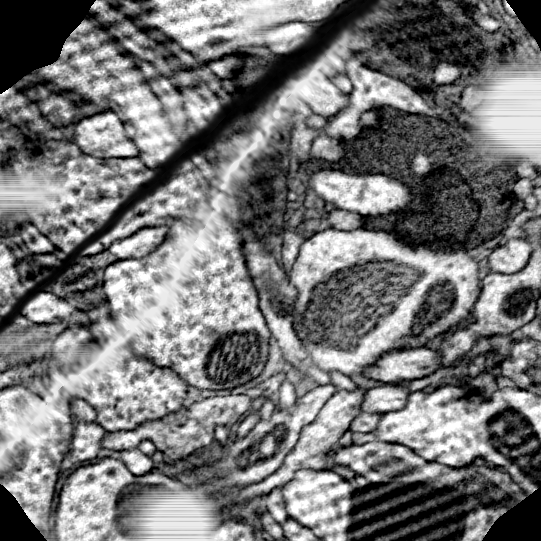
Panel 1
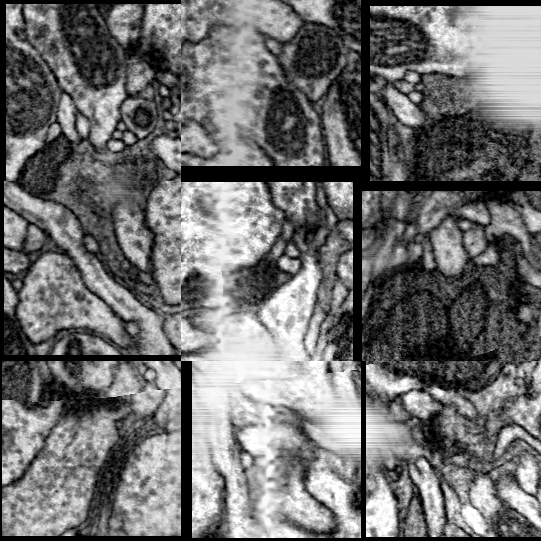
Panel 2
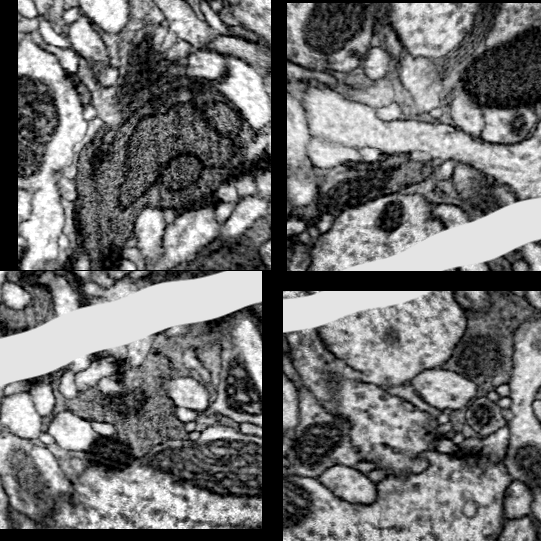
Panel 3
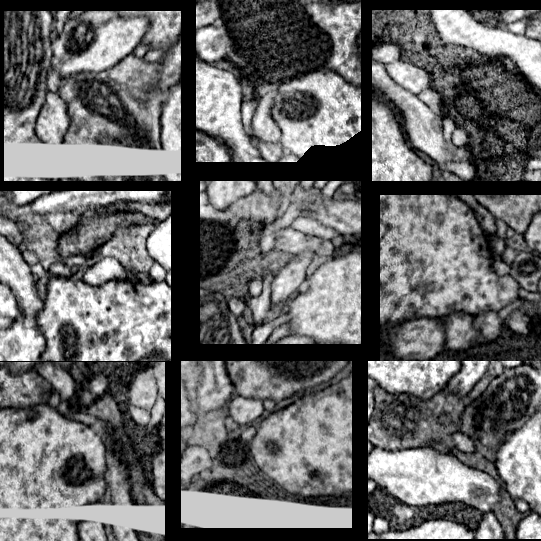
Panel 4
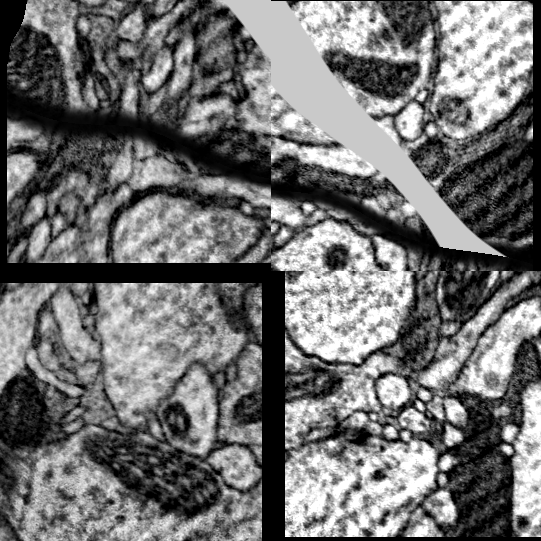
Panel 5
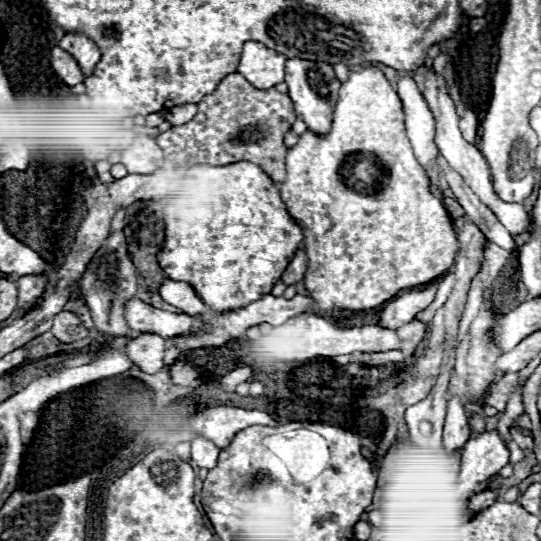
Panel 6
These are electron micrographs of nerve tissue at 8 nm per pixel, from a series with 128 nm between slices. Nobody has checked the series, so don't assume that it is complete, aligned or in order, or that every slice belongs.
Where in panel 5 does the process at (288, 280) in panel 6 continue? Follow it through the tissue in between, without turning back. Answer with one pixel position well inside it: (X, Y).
(232, 287)

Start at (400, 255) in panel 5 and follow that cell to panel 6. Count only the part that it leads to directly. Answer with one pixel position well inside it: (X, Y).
(175, 293)

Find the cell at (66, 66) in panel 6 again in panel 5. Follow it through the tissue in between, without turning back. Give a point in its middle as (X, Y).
(441, 505)

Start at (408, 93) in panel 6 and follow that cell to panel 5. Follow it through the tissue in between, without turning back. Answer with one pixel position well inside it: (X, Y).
(85, 373)

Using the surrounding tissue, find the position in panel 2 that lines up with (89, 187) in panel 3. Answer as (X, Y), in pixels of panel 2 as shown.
(507, 318)

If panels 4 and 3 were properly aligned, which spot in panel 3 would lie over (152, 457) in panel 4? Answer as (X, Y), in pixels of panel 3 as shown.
(389, 152)

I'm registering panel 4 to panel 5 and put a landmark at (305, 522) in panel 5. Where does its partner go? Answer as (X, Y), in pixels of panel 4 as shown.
(390, 231)

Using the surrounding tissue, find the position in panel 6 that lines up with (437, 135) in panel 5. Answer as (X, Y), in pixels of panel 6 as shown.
(175, 444)

